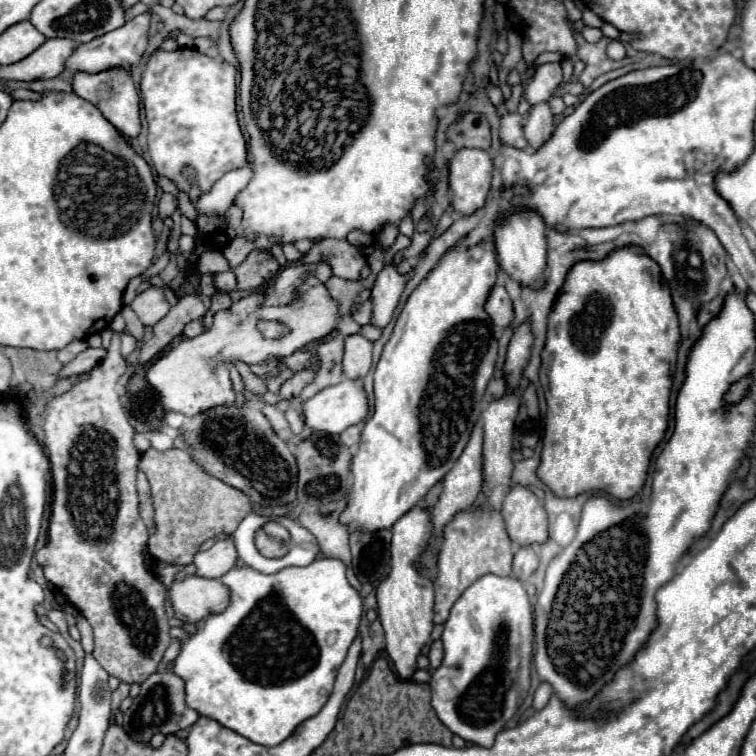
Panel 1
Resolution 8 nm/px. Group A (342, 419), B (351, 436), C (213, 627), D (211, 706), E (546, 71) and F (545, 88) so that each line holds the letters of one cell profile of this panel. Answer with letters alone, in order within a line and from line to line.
A
B
C D
E F

